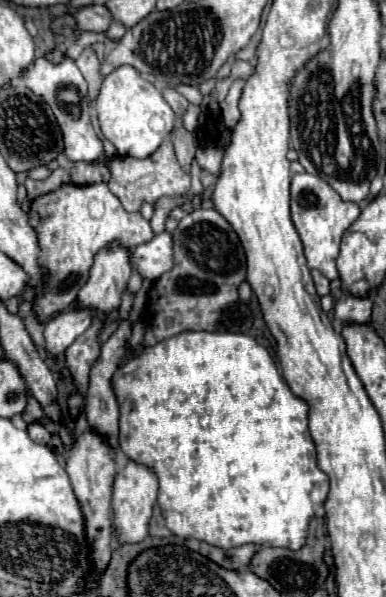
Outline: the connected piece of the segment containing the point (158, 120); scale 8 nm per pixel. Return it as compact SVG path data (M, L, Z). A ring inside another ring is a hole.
M120 66L104 78L96 98L96 112L102 134L114 144L120 156L150 156L174 126L174 110L166 104L162 94L130 66Z

